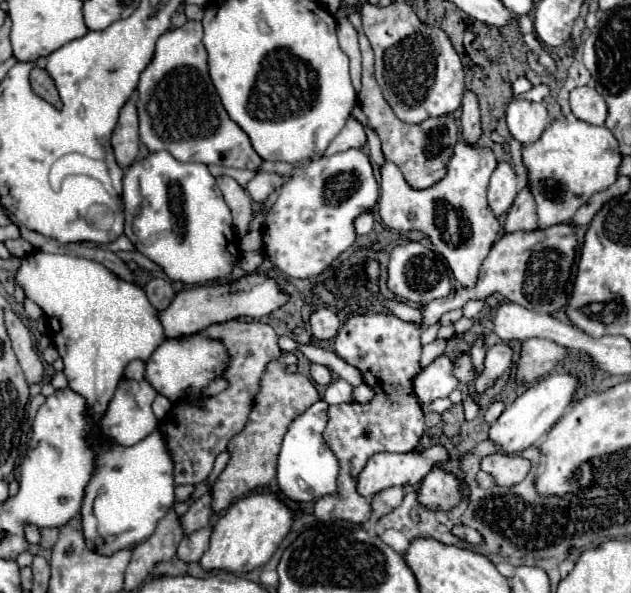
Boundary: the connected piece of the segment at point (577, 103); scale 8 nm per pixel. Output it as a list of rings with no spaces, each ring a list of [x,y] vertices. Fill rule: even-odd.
[[[576,87],[570,93],[570,107],[578,119],[592,125],[604,125],[606,115],[608,115],[606,101],[592,87]]]

